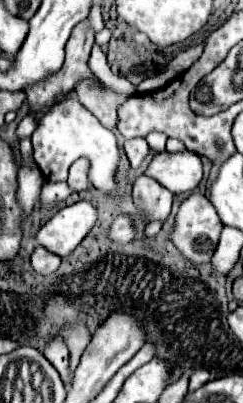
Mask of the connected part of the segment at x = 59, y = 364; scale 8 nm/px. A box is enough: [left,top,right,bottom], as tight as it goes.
[43,343,71,385]

